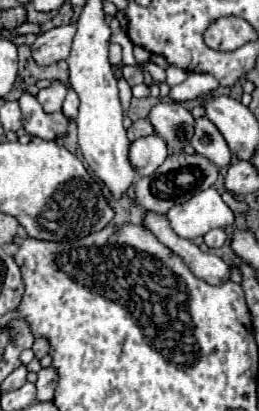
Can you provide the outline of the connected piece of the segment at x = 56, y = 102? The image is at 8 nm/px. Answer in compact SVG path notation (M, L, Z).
M53 80L49 88L39 90L37 100L39 100L39 104L43 106L45 112L57 112L57 110L61 110L65 94L67 94L67 86L61 84L59 80Z

